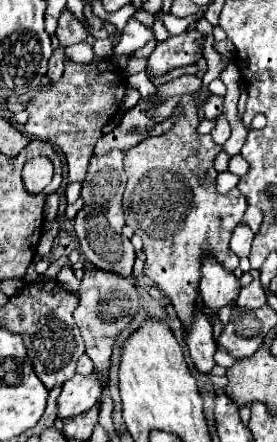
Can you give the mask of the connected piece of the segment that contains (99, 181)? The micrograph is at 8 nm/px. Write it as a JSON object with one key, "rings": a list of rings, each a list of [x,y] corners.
{"rings":[[[111,150],[103,156],[93,156],[89,162],[89,170],[85,176],[85,184],[81,190],[81,198],[85,202],[83,210],[75,218],[75,232],[81,242],[81,254],[97,268],[115,272],[121,276],[133,276],[135,250],[129,238],[123,236],[121,228],[125,226],[121,196],[125,190],[125,170],[123,170],[123,152]]]}

